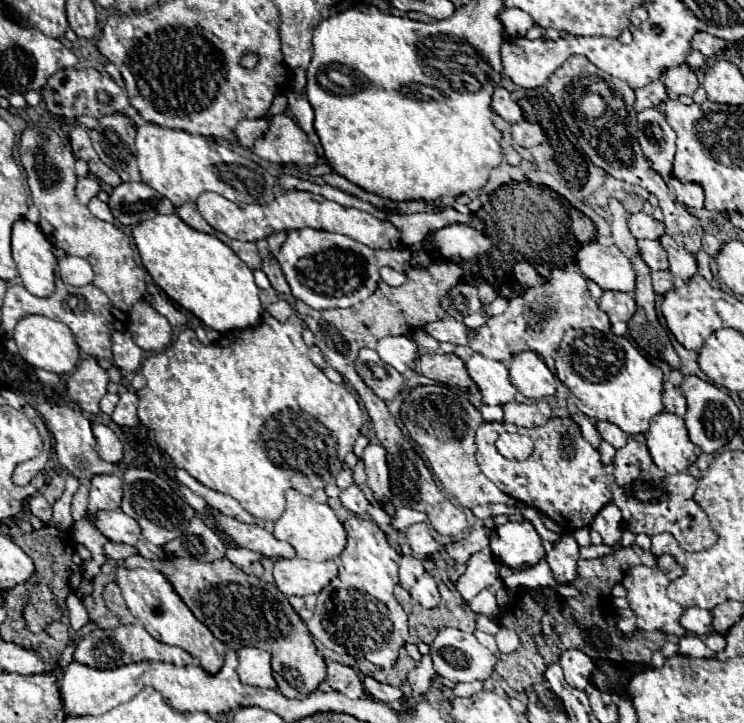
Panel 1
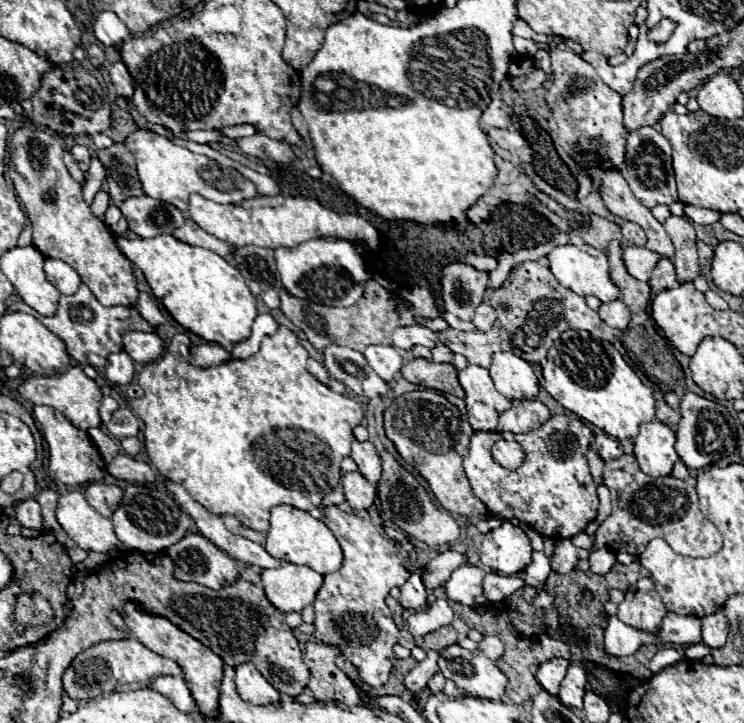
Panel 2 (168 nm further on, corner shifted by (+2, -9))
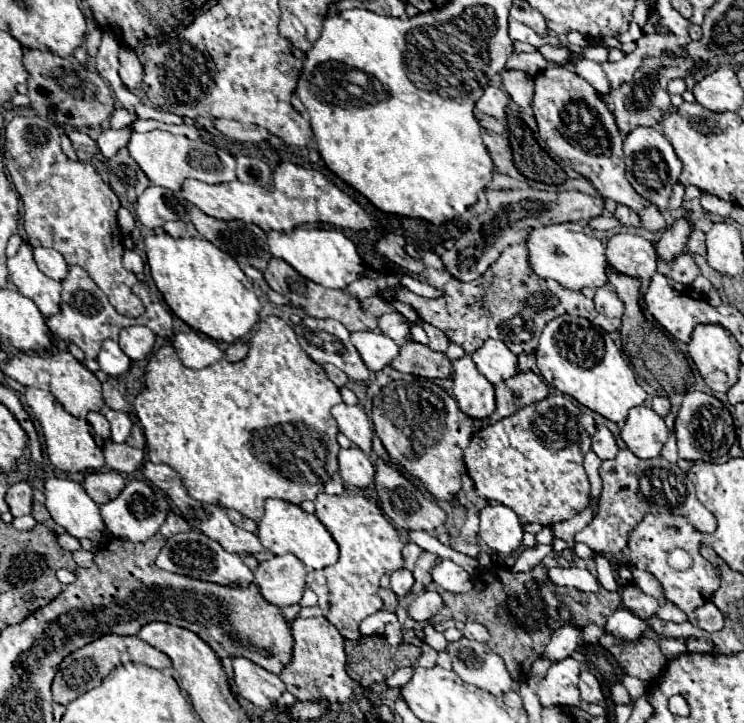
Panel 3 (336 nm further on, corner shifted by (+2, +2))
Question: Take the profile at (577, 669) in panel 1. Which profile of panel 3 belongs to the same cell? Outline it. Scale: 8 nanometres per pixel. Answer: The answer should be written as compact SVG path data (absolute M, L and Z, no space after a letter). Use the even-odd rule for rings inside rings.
M566 657L564 661L554 663L542 683L538 685L538 695L542 705L574 705L580 707L580 691L578 691L578 679L580 679L580 663L572 657Z

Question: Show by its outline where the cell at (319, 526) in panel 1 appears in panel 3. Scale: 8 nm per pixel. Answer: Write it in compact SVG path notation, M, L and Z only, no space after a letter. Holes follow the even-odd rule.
M282 499L266 501L266 513L258 523L258 537L260 537L260 543L274 555L292 553L310 569L324 569L328 565L334 565L340 557L340 549L334 537L318 517L306 513L300 505L294 505Z

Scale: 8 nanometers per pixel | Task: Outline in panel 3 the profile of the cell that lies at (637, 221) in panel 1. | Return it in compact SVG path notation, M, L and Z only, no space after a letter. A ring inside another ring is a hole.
M618 205L618 209L616 209L616 219L618 219L622 225L626 225L626 227L642 227L640 217L638 217L632 209L628 209L626 205Z

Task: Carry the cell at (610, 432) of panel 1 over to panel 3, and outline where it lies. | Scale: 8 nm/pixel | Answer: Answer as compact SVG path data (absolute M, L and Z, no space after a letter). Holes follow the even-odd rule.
M552 393L504 421L478 429L464 451L464 463L478 495L514 509L522 523L540 523L544 527L568 521L586 509L590 481L582 461L590 449L590 437L592 451L600 459L616 457L618 445L610 429L596 427L594 419L582 409L562 393Z

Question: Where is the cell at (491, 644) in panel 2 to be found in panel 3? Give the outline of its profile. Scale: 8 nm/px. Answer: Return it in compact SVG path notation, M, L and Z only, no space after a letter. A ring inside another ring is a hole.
M472 621L466 623L466 627L464 627L464 637L474 639L474 641L480 641L480 643L488 643L488 641L490 641L490 633L488 633L488 629L486 629L484 625L480 625L480 623L472 623Z

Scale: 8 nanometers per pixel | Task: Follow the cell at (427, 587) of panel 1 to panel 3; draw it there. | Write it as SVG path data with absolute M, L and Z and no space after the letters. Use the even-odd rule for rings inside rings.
M400 569L400 571L396 571L396 573L390 575L390 583L392 583L392 591L394 591L398 597L406 597L406 595L412 591L414 575L412 575L412 571L408 571L408 569Z

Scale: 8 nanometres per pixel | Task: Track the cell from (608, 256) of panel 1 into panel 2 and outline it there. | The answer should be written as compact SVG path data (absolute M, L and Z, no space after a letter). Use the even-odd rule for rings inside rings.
M566 244L566 246L558 246L548 254L550 260L550 272L556 276L556 280L560 282L560 286L580 294L580 296L596 296L602 302L612 302L620 298L620 290L614 286L614 282L610 280L608 274L608 258L602 250L596 250L588 244L584 246L576 246L576 244Z

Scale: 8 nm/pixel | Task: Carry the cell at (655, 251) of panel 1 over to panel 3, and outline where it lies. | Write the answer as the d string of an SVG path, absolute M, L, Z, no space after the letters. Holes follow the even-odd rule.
M618 233L610 237L606 247L608 265L624 275L636 279L650 279L656 273L656 249L644 237L632 233Z

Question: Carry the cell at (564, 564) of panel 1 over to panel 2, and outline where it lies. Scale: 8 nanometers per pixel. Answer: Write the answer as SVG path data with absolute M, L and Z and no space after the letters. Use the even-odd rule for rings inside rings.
M624 454L618 460L604 464L604 484L610 490L612 498L612 514L600 524L594 534L592 548L576 548L570 540L556 542L556 550L552 556L552 570L560 574L568 574L576 568L578 560L586 560L590 552L606 546L612 552L628 552L638 556L644 552L646 544L652 538L664 538L674 552L684 556L712 556L722 548L722 536L718 528L700 512L696 488L674 476L650 478L640 470L636 458L632 454ZM670 500L670 516L662 512Z

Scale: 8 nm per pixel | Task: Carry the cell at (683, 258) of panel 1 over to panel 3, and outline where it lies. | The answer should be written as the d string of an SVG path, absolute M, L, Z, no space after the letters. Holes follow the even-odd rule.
M560 65L548 67L546 71L538 73L534 77L534 85L536 89L532 109L538 121L540 141L548 147L552 157L590 179L602 197L612 199L620 205L624 203L626 207L636 211L646 231L664 231L668 223L660 209L648 199L644 199L624 175L622 135L616 127L614 115L608 111L608 105L604 105L604 101L596 97L596 89L592 89L582 77Z

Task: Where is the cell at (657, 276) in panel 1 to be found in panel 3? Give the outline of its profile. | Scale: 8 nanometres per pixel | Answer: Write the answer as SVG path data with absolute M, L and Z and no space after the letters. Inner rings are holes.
M678 219L674 225L670 225L670 227L660 235L660 241L656 243L658 259L664 261L664 263L676 259L676 257L684 251L690 231L692 231L692 229L690 229L690 225L686 223L686 219Z

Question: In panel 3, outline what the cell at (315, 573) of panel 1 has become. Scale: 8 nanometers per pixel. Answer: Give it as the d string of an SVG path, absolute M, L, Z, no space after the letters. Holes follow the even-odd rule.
M292 553L262 561L254 577L262 597L280 609L300 603L306 589L306 567Z

